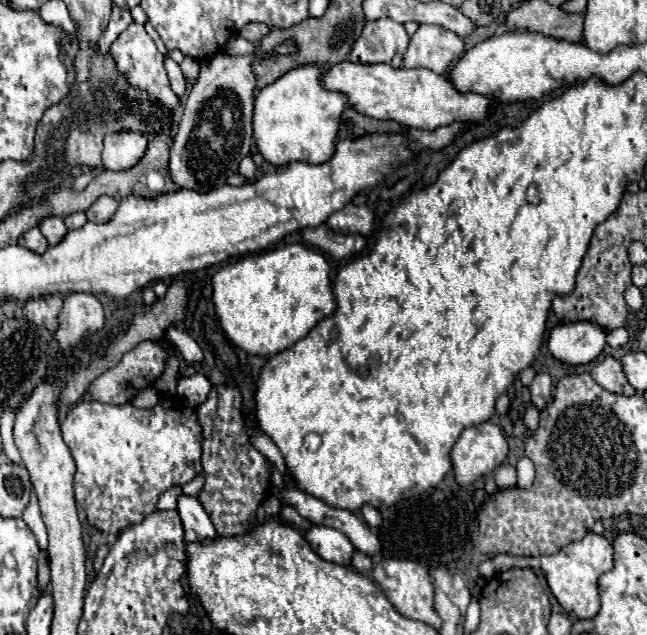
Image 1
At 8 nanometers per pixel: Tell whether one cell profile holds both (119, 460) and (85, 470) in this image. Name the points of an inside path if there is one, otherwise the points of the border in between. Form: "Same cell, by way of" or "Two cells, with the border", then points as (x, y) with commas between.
Same cell, by way of (106, 470)

